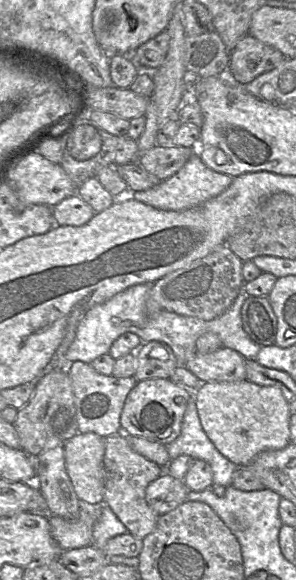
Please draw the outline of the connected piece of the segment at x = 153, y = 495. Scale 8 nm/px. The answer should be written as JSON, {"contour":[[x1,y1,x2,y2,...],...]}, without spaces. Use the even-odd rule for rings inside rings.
{"contour":[[163,472,147,486,145,499,150,508,160,516,184,503,189,491,184,480]]}

